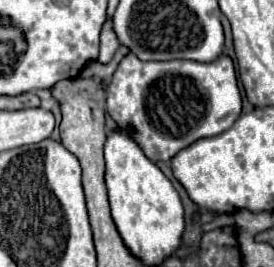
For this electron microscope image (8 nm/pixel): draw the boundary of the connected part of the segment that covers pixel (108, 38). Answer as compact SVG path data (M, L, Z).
M111 20L107 22L107 26L103 26L103 32L101 32L101 54L99 54L99 62L101 64L109 64L115 50L119 48L119 40L113 32L113 26L111 26Z

